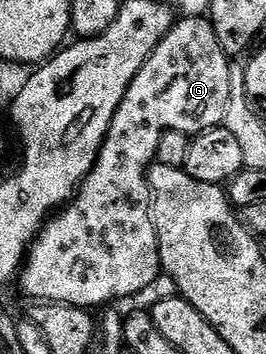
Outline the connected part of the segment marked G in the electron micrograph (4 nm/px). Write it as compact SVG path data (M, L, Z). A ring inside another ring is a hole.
M183 17L176 22L175 26L163 40L153 49L153 53L141 65L137 77L129 85L129 89L123 95L121 105L117 105L117 113L113 113L113 121L109 125L107 140L103 142L103 147L99 150L97 161L93 169L85 177L85 181L76 191L74 199L62 208L54 217L47 220L44 228L39 233L38 239L35 240L26 260L25 266L20 270L17 276L17 284L28 295L29 298L35 299L40 304L45 303L64 303L70 307L82 307L84 309L96 309L102 303L107 303L111 298L127 299L130 295L135 297L142 296L148 287L153 285L153 281L159 278L161 268L159 265L159 246L157 245L157 233L151 220L151 190L147 184L147 172L151 170L155 163L155 154L157 145L161 142L161 137L166 131L176 131L185 133L188 137L200 135L202 131L208 131L214 127L220 126L226 115L226 106L229 105L229 67L231 59L221 49L221 41L217 41L217 33L213 29L210 18L207 17Z

